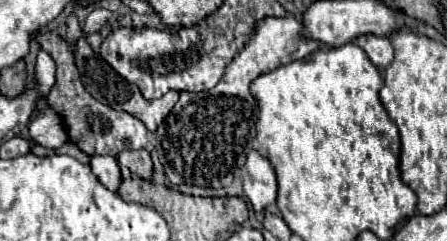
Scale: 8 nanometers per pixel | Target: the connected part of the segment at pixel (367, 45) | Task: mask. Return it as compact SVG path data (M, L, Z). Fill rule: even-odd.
M366 34L366 36L356 38L354 44L358 44L358 46L366 52L366 56L370 58L370 62L372 62L378 70L386 70L386 66L390 66L392 58L394 58L392 44L390 44L390 40L384 38L384 36Z

